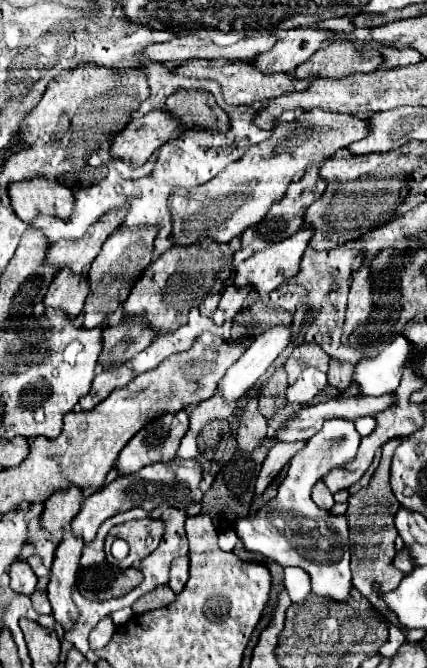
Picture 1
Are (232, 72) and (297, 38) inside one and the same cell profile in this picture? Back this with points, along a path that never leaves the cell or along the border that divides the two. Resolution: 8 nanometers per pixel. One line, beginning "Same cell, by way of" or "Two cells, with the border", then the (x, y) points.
Two cells, with the border (250, 62), (253, 65), (253, 68), (259, 69), (262, 73), (265, 73), (266, 75), (274, 73), (287, 73), (291, 75)

